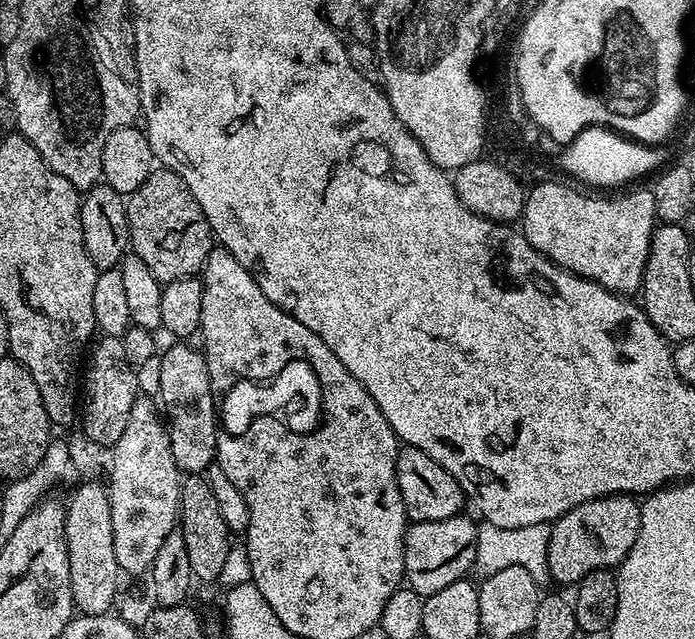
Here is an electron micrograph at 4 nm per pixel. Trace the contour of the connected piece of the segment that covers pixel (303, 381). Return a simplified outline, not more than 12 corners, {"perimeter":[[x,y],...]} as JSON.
{"perimeter":[[305,360],[267,381],[242,380],[221,397],[223,431],[252,416],[282,416],[296,433],[323,417],[321,386]]}

